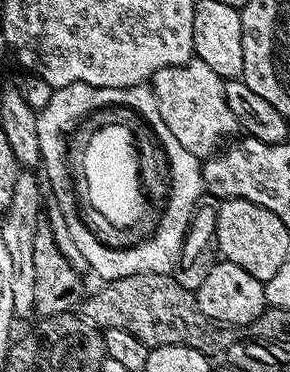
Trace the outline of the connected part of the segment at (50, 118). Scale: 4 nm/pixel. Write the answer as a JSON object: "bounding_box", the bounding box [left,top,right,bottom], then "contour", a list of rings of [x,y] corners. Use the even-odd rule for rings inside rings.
{"bounding_box":[37,82,203,282],"contour":[[[78,82],[77,84],[65,84],[52,89],[49,96],[49,104],[37,112],[37,134],[40,137],[42,167],[47,168],[47,180],[55,189],[57,205],[65,216],[65,224],[69,228],[69,236],[73,236],[73,244],[81,248],[81,256],[85,256],[90,273],[95,273],[99,280],[112,282],[121,280],[125,276],[137,276],[145,272],[157,272],[169,274],[174,271],[179,263],[179,253],[183,247],[183,241],[187,235],[187,227],[191,225],[191,217],[195,215],[195,207],[199,205],[199,199],[203,197],[203,168],[200,159],[195,157],[189,148],[184,148],[169,132],[165,120],[161,120],[161,108],[157,108],[155,93],[150,85],[130,86],[129,88],[99,88],[93,84]],[[124,105],[131,109],[138,117],[144,118],[151,131],[159,140],[159,145],[167,155],[169,167],[169,193],[165,205],[161,210],[159,226],[151,237],[144,242],[138,242],[135,246],[126,246],[123,250],[116,250],[113,246],[106,246],[101,240],[95,238],[95,234],[83,222],[83,216],[79,212],[79,205],[75,199],[75,188],[71,184],[71,167],[67,161],[67,147],[69,145],[66,132],[74,131],[75,127],[89,114],[109,106]]]}

